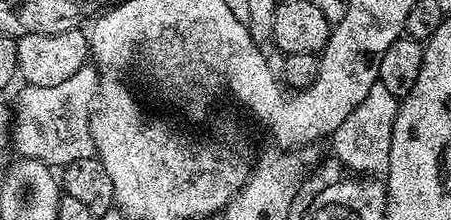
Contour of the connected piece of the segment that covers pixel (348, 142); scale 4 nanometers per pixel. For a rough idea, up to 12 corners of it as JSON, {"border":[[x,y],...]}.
{"border":[[380,82],[339,122],[332,155],[385,174],[399,98]]}

